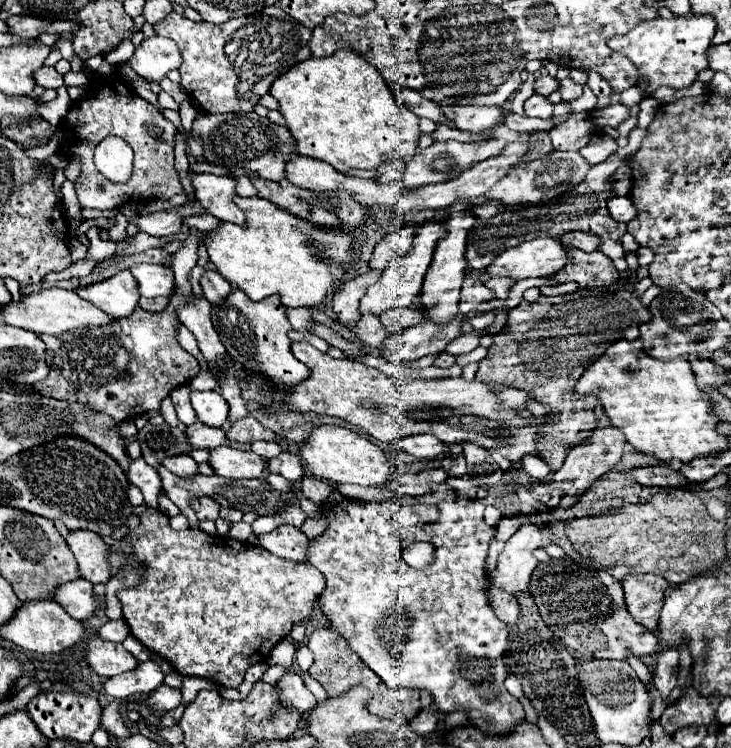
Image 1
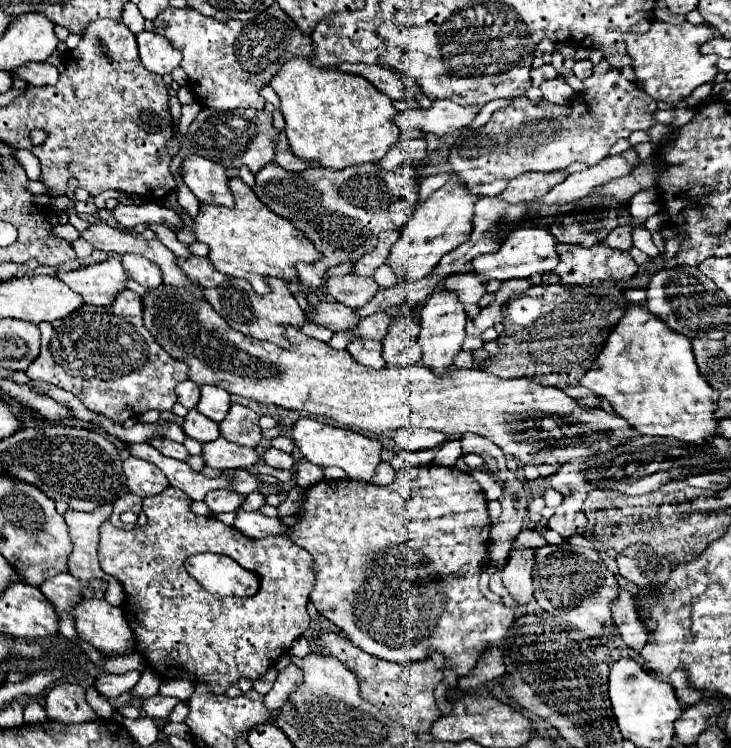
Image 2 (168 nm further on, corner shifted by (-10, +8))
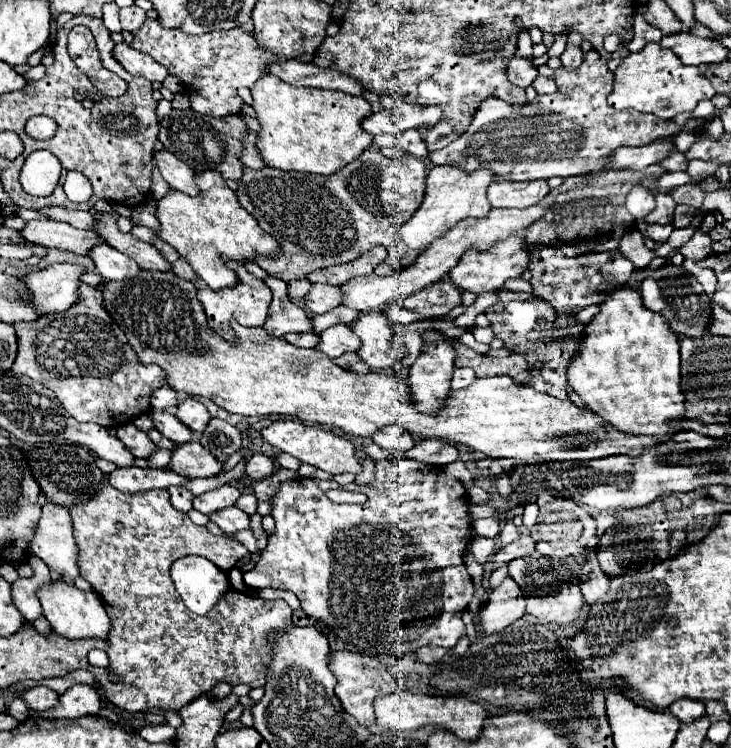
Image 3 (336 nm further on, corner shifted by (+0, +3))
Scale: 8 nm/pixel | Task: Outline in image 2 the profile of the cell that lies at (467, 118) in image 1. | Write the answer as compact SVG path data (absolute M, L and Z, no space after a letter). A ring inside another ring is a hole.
M434 100L428 110L424 108L406 108L404 112L398 112L392 122L404 130L420 130L420 132L432 132L438 136L452 134L464 126L468 126L478 110L474 106L460 106L452 100Z

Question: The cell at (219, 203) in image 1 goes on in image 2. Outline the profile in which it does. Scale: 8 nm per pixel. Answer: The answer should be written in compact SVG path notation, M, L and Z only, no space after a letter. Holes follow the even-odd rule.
M188 154L182 160L182 180L200 202L232 206L234 198L228 190L226 168L198 154Z

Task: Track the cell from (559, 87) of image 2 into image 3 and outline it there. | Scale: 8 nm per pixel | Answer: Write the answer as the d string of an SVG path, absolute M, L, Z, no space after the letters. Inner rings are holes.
M542 75L532 83L532 87L536 89L538 95L544 95L544 93L558 93L558 87L556 87L554 79L548 79L548 77L542 77Z

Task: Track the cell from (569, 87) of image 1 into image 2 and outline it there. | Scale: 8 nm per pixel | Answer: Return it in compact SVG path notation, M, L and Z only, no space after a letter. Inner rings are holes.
M578 60L572 70L574 70L574 74L576 74L580 80L590 78L590 76L592 76L592 62L590 62L590 60Z

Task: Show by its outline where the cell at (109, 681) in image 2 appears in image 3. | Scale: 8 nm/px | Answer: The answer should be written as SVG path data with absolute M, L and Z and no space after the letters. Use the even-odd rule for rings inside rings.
M74 685L64 695L60 695L60 703L56 709L48 709L44 713L30 711L30 717L44 719L78 719L86 715L98 715L100 711L100 693L92 685Z

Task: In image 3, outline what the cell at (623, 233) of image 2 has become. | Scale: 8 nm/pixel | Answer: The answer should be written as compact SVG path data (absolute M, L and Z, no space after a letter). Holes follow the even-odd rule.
M630 231L630 233L622 235L618 251L622 257L630 259L634 263L634 267L638 267L638 269L648 267L650 261L654 259L654 251L650 251L644 245L644 237L640 235L640 231Z

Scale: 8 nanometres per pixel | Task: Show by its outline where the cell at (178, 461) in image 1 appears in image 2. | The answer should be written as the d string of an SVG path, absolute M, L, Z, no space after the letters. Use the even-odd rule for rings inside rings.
M152 438L150 444L152 444L156 450L160 450L164 456L174 458L174 460L186 460L186 458L190 456L188 450L186 450L182 444L172 442L172 440L166 440L166 438Z

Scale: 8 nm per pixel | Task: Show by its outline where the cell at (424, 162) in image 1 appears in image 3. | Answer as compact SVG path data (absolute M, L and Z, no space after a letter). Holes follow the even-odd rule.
M588 51L576 71L560 67L555 71L556 95L538 95L538 101L510 105L502 99L486 99L474 115L466 133L452 141L442 151L430 153L434 165L454 165L466 173L488 167L496 179L536 181L550 177L570 177L578 173L598 171L614 149L624 145L646 145L660 137L670 137L680 131L674 121L662 121L656 115L638 111L616 111L608 105L614 73L606 61Z

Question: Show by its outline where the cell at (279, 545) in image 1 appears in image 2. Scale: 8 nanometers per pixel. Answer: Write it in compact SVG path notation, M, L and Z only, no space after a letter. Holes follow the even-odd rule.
M242 508L236 510L236 522L234 528L238 528L248 538L266 538L266 536L286 536L286 526L278 518L268 518L260 510L246 512Z

